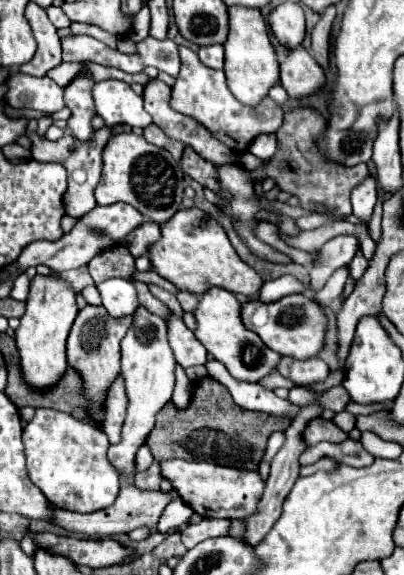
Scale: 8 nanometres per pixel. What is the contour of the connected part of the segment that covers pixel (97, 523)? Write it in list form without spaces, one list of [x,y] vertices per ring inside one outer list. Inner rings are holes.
[[[121,478],[121,490],[119,490],[117,502],[113,506],[105,508],[105,510],[97,510],[97,512],[91,512],[91,514],[79,514],[79,512],[61,510],[57,506],[51,506],[51,508],[53,508],[53,516],[55,516],[57,526],[71,530],[71,532],[83,532],[83,534],[97,536],[97,538],[109,538],[109,536],[115,536],[115,534],[127,534],[127,532],[131,532],[139,526],[149,526],[151,532],[155,532],[161,512],[165,510],[165,506],[173,498],[179,498],[179,494],[175,490],[171,490],[167,494],[161,492],[161,490],[147,492],[147,490],[139,490],[135,484],[129,484],[129,482],[125,482],[125,478]]]

